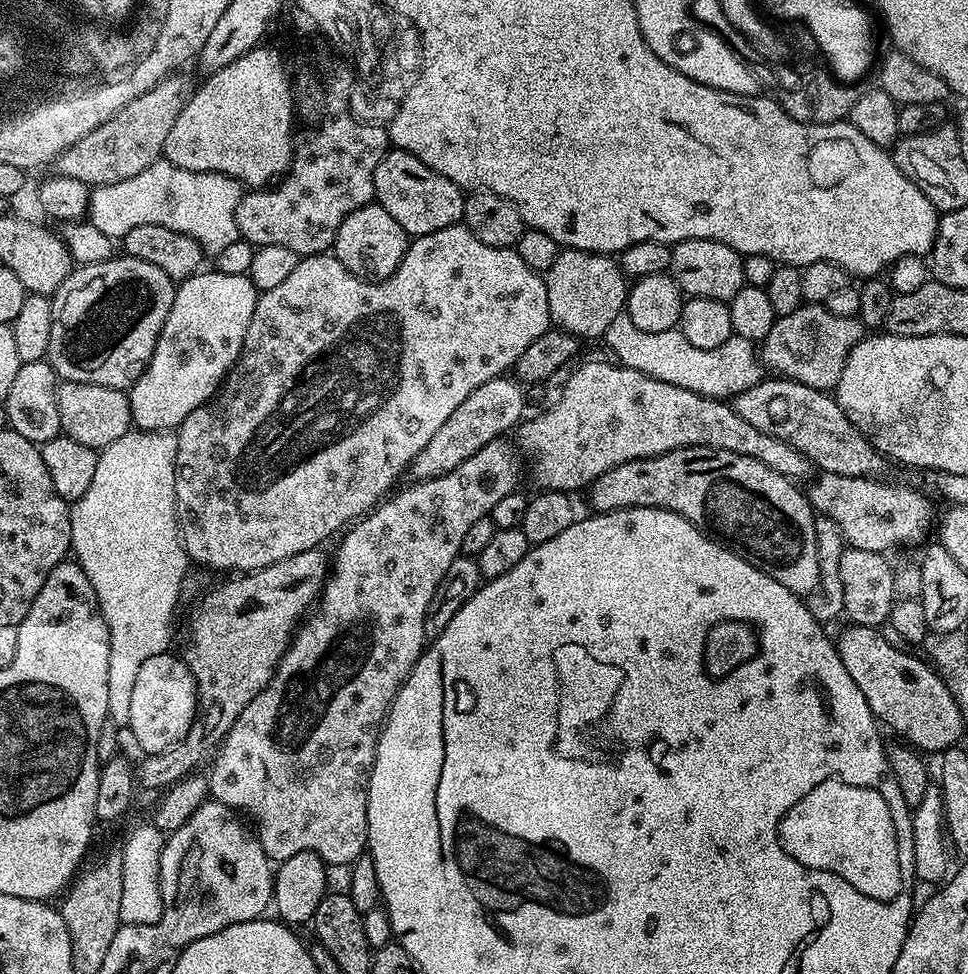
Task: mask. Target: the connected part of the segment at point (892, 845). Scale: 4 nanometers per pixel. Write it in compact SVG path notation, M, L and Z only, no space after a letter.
M844 780L844 784L824 784L790 812L782 826L780 842L790 858L804 860L814 870L825 867L826 862L838 862L842 878L852 880L856 890L866 896L876 894L876 898L890 898L894 892L906 888L904 872L900 869L900 840L896 837L896 820L892 811L893 805L875 784L868 784L868 790L860 790L848 780Z

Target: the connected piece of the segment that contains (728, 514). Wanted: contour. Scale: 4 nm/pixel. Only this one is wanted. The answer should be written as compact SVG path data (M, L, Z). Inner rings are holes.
M679 448L673 452L664 452L661 456L628 460L622 466L614 466L614 470L597 476L592 481L586 495L588 495L589 502L592 503L591 511L593 513L613 512L619 508L661 508L662 510L670 510L674 514L689 520L698 531L705 532L707 536L711 536L713 540L717 540L719 544L723 544L725 548L729 548L731 552L738 554L746 562L750 562L750 566L754 566L758 570L765 572L770 578L782 582L782 586L786 586L786 590L790 590L795 596L804 598L814 590L814 586L818 586L820 581L818 538L816 537L817 513L814 511L812 503L808 501L807 495L803 491L799 492L796 488L799 487L782 474L778 474L778 470L770 470L770 466L762 466L762 462L757 462L755 458L746 458L746 454L734 454L730 450L722 450L721 448Z

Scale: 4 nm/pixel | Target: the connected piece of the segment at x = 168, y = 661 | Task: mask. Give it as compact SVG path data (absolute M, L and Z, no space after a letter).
M171 651L162 654L154 654L154 658L148 659L138 670L138 678L134 681L134 691L130 697L130 722L128 728L134 739L140 743L144 754L164 752L167 748L174 748L183 740L190 726L198 719L198 697L194 674L188 668L188 664L179 655L172 656Z

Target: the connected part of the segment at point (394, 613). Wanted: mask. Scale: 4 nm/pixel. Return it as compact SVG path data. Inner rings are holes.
M497 438L486 442L486 446L482 446L482 450L478 450L478 454L466 458L466 462L462 462L462 466L454 466L454 470L429 480L412 482L409 488L400 493L397 491L391 498L377 504L359 522L353 523L339 537L339 539L341 538L340 545L336 548L336 556L334 552L331 557L328 578L324 581L324 591L320 593L314 611L296 629L292 643L288 645L284 657L278 662L276 672L270 678L270 682L250 702L250 706L246 706L246 710L242 710L242 714L238 714L234 726L230 726L230 730L224 735L220 747L215 749L214 755L211 757L210 763L207 765L209 768L206 768L209 797L222 802L233 812L243 814L250 821L250 824L250 819L252 819L253 825L251 824L251 827L254 829L254 835L260 841L262 850L267 854L269 861L279 862L286 858L294 858L294 854L313 852L321 856L327 865L351 864L353 860L365 855L368 846L368 823L366 822L368 772L374 762L380 730L388 718L388 712L392 708L394 698L404 684L404 680L412 673L412 667L416 665L421 652L426 647L424 634L426 606L430 606L430 598L434 598L434 590L438 586L438 582L442 582L446 570L450 570L450 562L454 562L456 557L461 555L462 537L468 533L470 526L474 526L474 522L478 522L478 518L491 514L494 505L501 498L506 498L506 494L517 491L519 484L516 483L520 480L520 460L522 461L521 453L511 439Z

